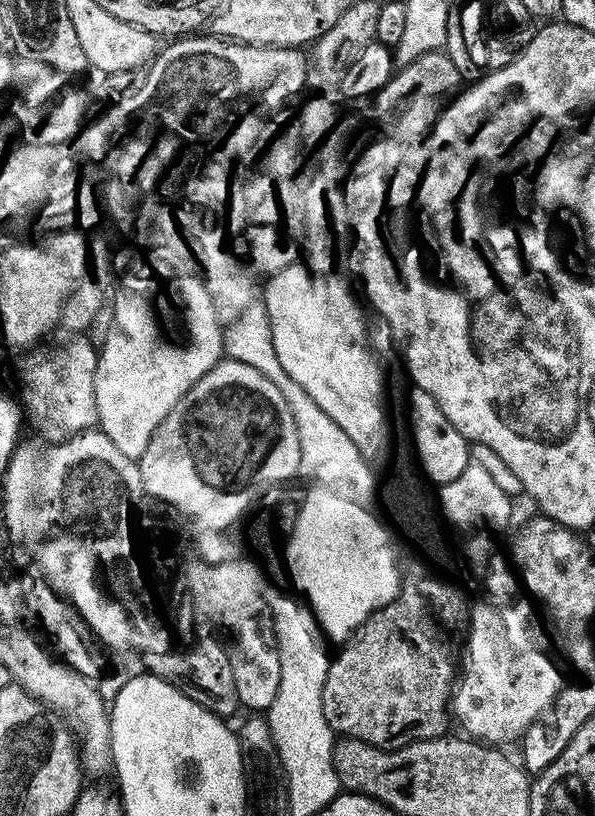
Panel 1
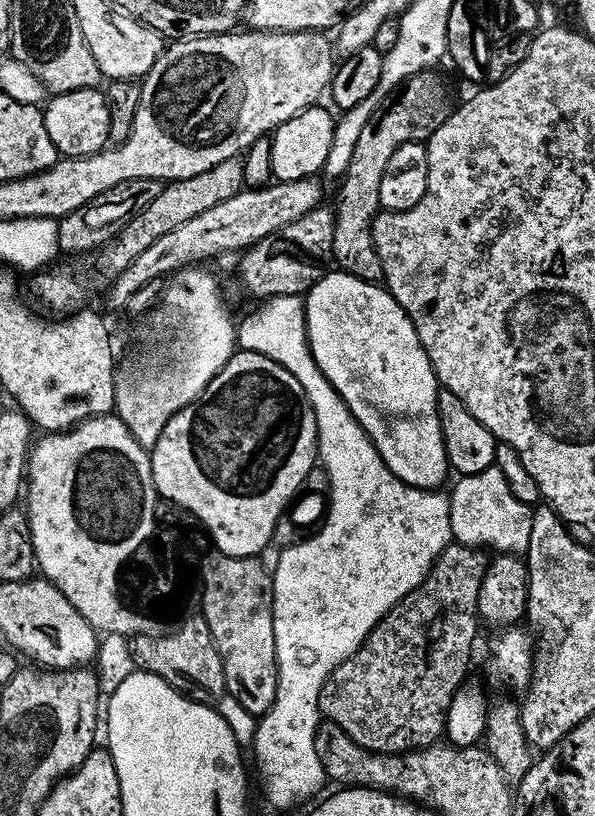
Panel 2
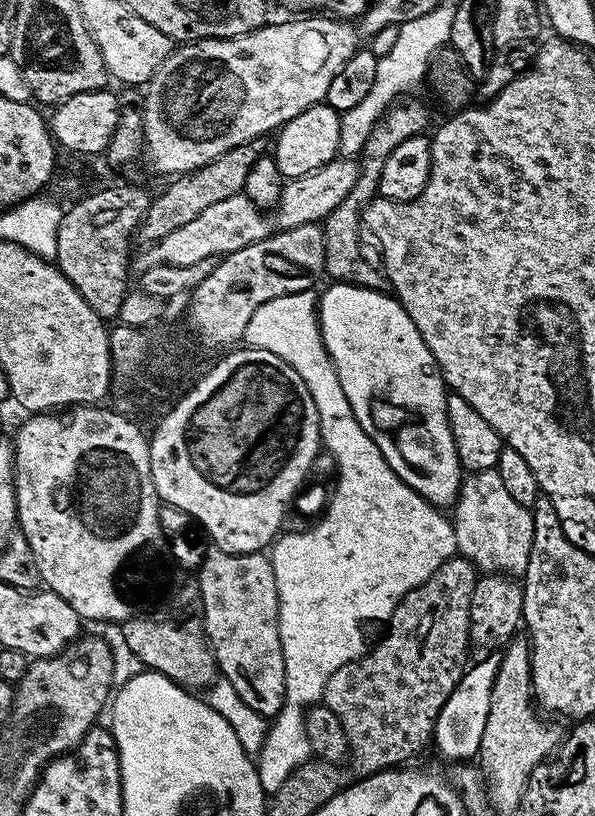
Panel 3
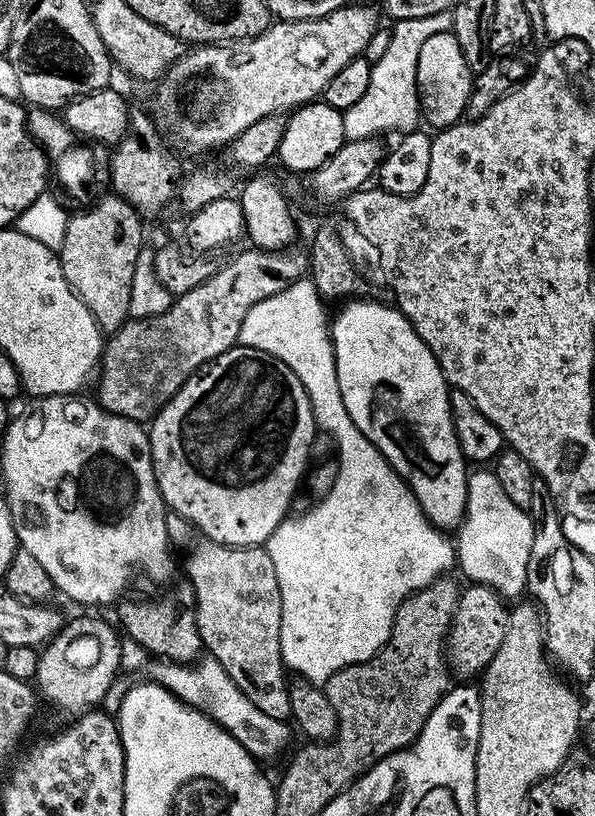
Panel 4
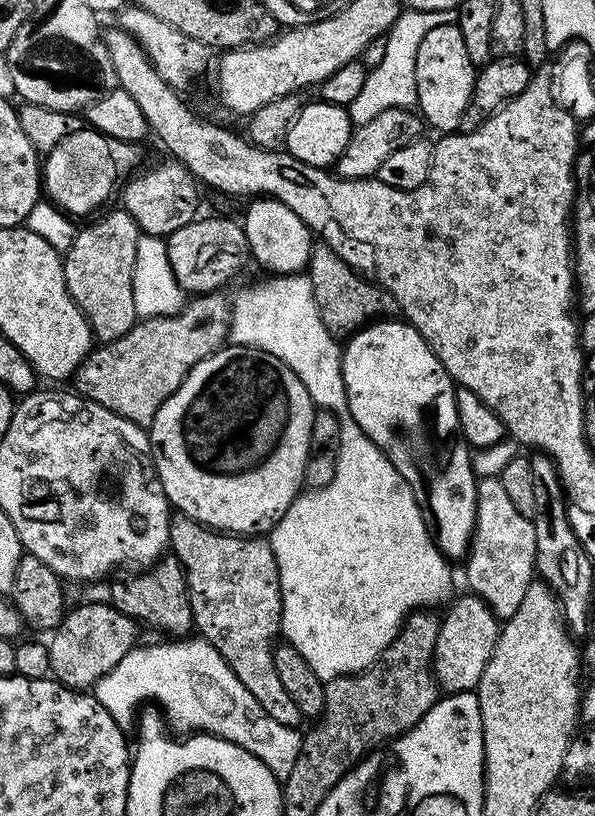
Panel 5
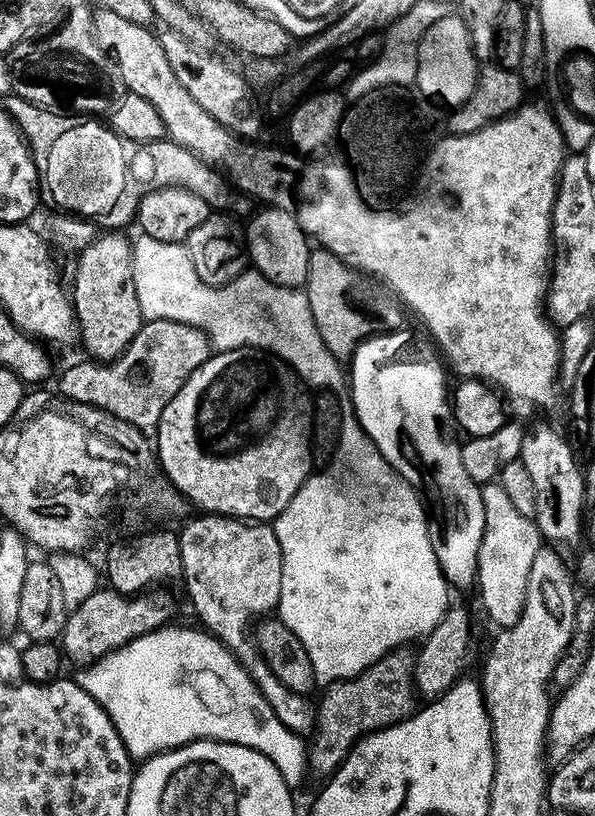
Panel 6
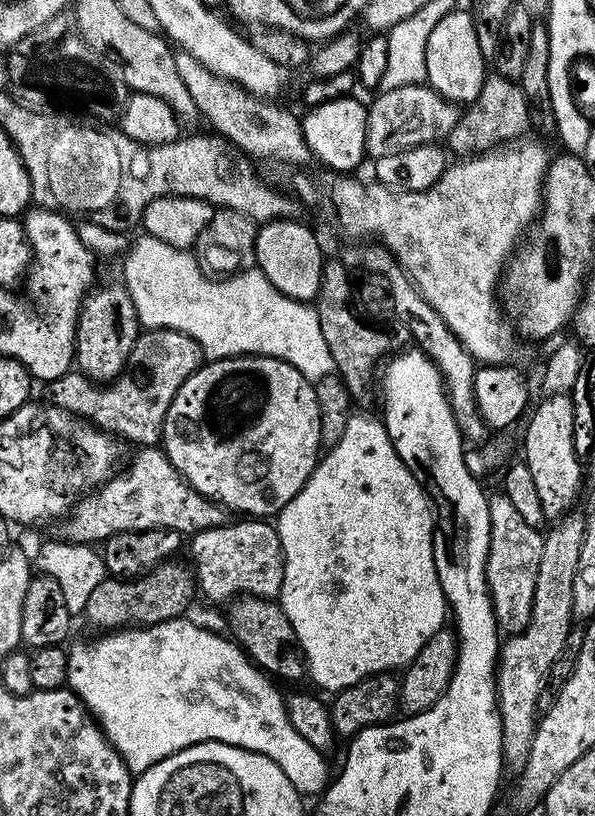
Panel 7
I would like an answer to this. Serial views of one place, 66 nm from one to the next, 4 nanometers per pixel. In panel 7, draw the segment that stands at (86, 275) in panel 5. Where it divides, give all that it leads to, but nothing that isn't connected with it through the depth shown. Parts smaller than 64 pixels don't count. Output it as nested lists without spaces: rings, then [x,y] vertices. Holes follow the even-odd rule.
[[[97,283],[85,295],[80,307],[80,317],[76,323],[75,367],[83,376],[89,376],[98,384],[108,384],[118,379],[127,369],[130,350],[134,350],[134,342],[141,331],[134,302],[123,283]]]

